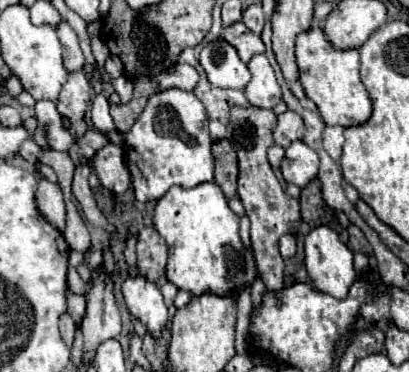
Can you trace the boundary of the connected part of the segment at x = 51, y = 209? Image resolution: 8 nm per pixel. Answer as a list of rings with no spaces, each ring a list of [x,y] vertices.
[[[42,179],[36,189],[36,203],[44,219],[62,233],[66,227],[66,203],[62,197],[62,189],[56,183]]]

